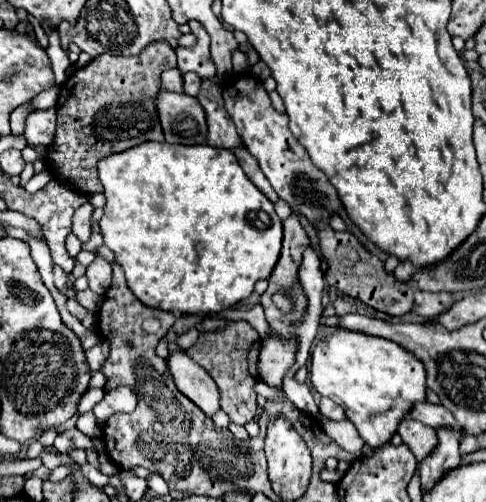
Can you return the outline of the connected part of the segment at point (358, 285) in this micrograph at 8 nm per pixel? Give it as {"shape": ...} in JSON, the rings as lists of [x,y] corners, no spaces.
{"shape":[[[322,225],[318,231],[318,237],[320,237],[322,253],[328,261],[326,281],[328,281],[328,285],[336,287],[338,293],[358,299],[358,301],[366,303],[368,307],[374,307],[374,309],[388,313],[388,315],[402,317],[412,309],[414,289],[408,283],[398,281],[394,277],[394,273],[388,273],[384,269],[384,261],[378,259],[374,253],[370,253],[352,233],[348,233],[348,231],[338,233],[332,227]]]}

